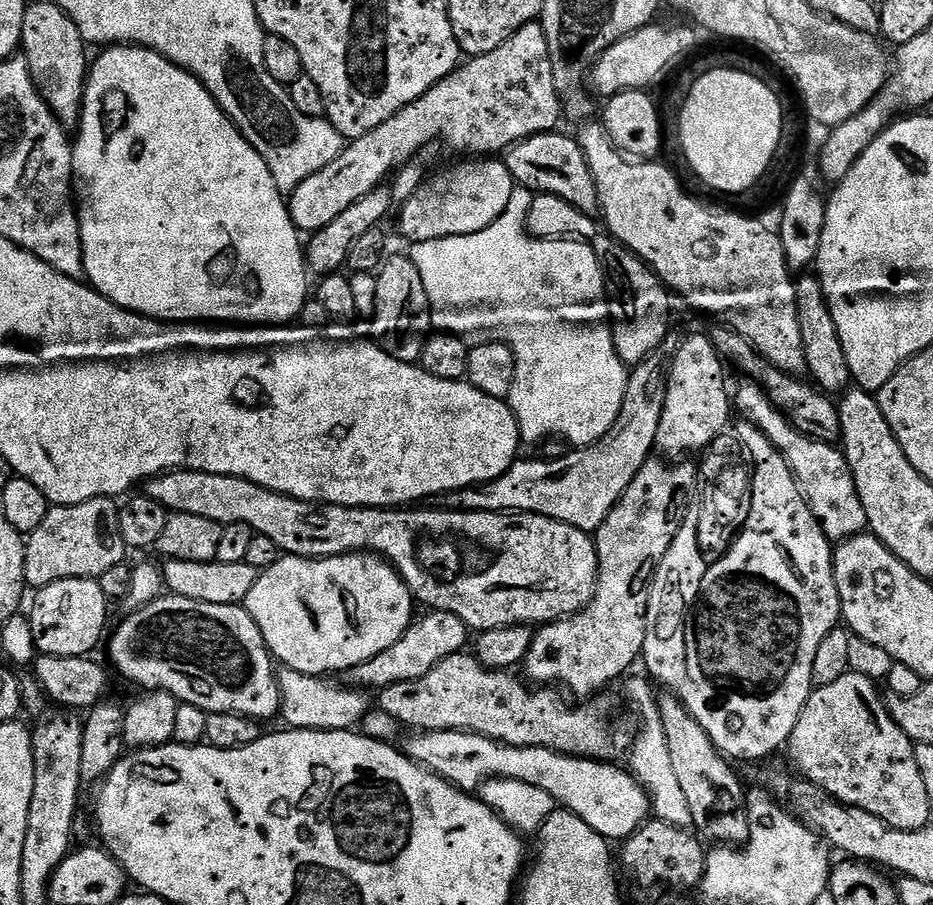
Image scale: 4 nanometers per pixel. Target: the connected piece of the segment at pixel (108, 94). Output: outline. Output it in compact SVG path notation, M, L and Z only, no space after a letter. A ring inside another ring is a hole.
M108 46L101 52L104 53L97 60L95 57L88 69L88 81L84 84L84 105L80 111L78 131L75 133L77 136L74 136L72 145L72 183L74 185L74 196L78 201L80 237L82 238L82 250L84 251L84 276L87 283L103 294L110 302L126 309L127 312L137 312L138 315L148 316L152 320L165 322L235 322L240 326L284 326L295 321L300 315L302 306L310 298L310 288L308 292L310 269L306 263L306 252L302 247L301 233L297 232L296 227L292 225L285 197L278 190L278 186L270 174L270 166L266 166L262 154L258 154L258 150L254 150L254 146L250 146L250 142L246 142L246 138L236 129L236 125L232 123L231 118L222 111L215 98L196 81L196 77L179 68L177 64L170 63L168 59L159 56L154 50L139 46Z

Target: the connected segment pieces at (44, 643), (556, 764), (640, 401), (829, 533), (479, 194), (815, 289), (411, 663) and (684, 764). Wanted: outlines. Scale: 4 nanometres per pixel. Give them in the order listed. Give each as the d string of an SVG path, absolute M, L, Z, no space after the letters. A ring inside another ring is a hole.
M70 578L47 584L35 593L30 619L34 630L36 651L55 656L87 656L105 639L110 601L102 594L99 579Z
M416 730L409 736L412 737L402 744L404 755L443 780L449 780L455 788L472 794L495 776L527 782L530 786L538 786L538 790L546 790L546 794L550 794L561 809L578 814L578 818L582 818L590 830L609 842L623 842L633 836L652 812L652 800L647 788L627 767L608 764L612 762L583 756L565 756L549 748L500 744L473 732Z
M670 334L641 364L635 365L629 371L626 398L622 410L612 429L598 442L577 447L575 450L568 450L572 452L565 451L558 456L543 458L544 460L517 458L510 466L510 470L506 470L506 474L502 474L498 478L447 492L442 497L443 507L454 512L529 512L594 534L600 529L602 522L606 522L606 514L610 514L610 510L614 510L614 506L618 502L618 498L622 498L626 486L630 486L630 482L634 482L634 474L638 474L638 470L642 470L644 463L653 455L656 448L658 422L662 422L662 406L666 406L668 371L680 341L679 335Z
M744 382L737 392L735 389L734 408L739 415L740 412L744 415L741 417L747 423L762 430L762 434L770 438L770 442L779 450L782 458L786 458L814 518L818 518L818 526L822 526L828 540L843 542L851 536L861 535L867 529L866 510L862 506L862 498L858 498L858 486L854 486L854 474L846 462L843 451L835 443L827 444L815 440L802 434L799 429L793 428L783 412L779 412L772 405L768 395L755 382Z
M468 158L465 164L456 164L436 177L425 179L424 185L409 200L399 205L400 232L408 239L409 245L422 242L434 242L438 238L454 238L478 234L478 230L486 230L510 206L510 198L518 186L510 174L507 163L500 158Z
M804 274L795 281L794 298L798 306L798 326L802 329L802 346L806 350L807 373L811 383L828 394L840 394L852 384L850 366L842 350L842 338L838 338L838 326L834 326L834 314L830 314L828 296L819 275Z
M435 610L425 613L421 620L420 617L413 619L411 626L402 634L402 638L398 638L398 642L394 642L394 646L386 646L382 654L343 673L343 683L353 689L383 690L398 682L414 682L422 678L422 674L430 674L432 667L438 662L450 658L456 652L464 652L467 644L469 647L470 629L462 622L462 618Z
M666 692L657 699L657 704L670 758L690 805L693 827L703 839L714 840L713 843L742 846L750 834L748 792L734 772L734 766L723 753L718 752L706 730L686 710L680 699Z

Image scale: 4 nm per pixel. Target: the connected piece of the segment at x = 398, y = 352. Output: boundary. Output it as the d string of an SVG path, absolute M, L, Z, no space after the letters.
M389 255L378 269L378 306L370 318L371 339L386 354L407 364L416 364L422 354L422 346L433 331L432 307L426 298L426 286L422 286L422 274L414 266L411 255Z

